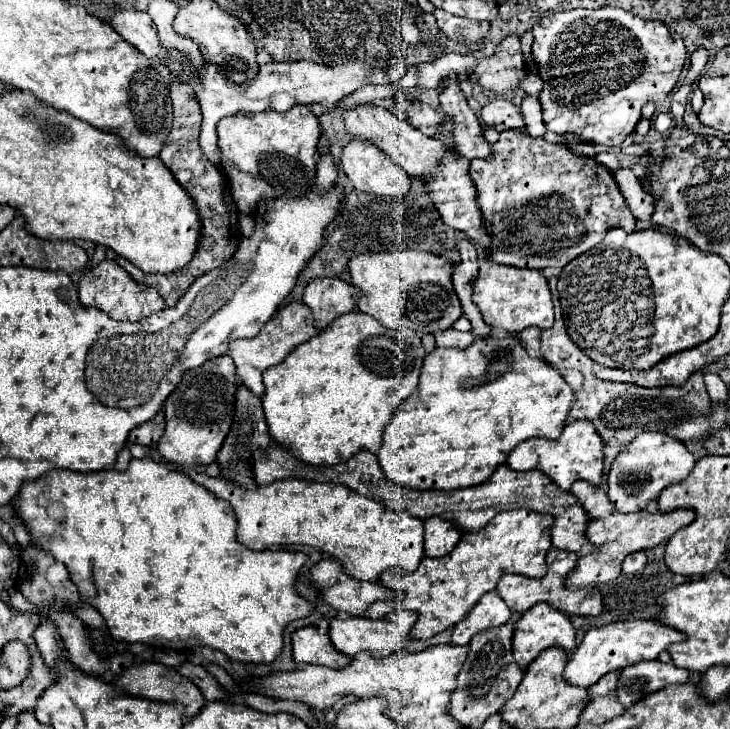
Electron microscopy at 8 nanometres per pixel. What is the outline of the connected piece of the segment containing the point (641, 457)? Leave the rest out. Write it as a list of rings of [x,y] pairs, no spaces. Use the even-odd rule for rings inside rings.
[[[642,433],[632,443],[622,447],[618,457],[614,459],[608,473],[608,499],[620,513],[642,511],[650,501],[658,499],[662,489],[684,481],[690,475],[694,463],[694,455],[682,441],[664,433]]]

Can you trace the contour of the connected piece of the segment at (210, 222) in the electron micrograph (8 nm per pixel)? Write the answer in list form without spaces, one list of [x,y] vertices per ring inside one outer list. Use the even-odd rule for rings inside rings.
[[[174,81],[172,83],[172,107],[174,107],[174,121],[172,121],[172,129],[158,153],[158,157],[162,159],[162,163],[172,171],[174,179],[182,185],[182,189],[192,197],[192,201],[196,203],[196,209],[198,209],[198,215],[200,215],[200,239],[198,239],[198,247],[196,247],[196,253],[192,257],[192,261],[174,271],[174,273],[162,273],[162,275],[150,275],[150,273],[144,273],[140,271],[138,267],[134,267],[130,261],[126,261],[124,257],[116,257],[116,263],[120,267],[124,267],[132,279],[140,285],[148,285],[148,287],[154,287],[166,301],[168,307],[174,307],[176,301],[188,291],[188,287],[204,273],[208,273],[210,269],[216,269],[220,267],[222,263],[226,263],[242,235],[238,231],[238,207],[230,195],[230,183],[228,183],[228,177],[224,175],[224,171],[220,171],[214,163],[208,161],[208,157],[204,155],[202,147],[198,145],[198,131],[200,131],[200,121],[202,121],[202,115],[200,115],[200,105],[198,105],[198,99],[192,91],[190,85],[184,85],[180,81]]]

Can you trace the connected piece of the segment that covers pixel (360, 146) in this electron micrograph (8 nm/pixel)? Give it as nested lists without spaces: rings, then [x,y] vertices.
[[[362,139],[350,141],[342,149],[340,163],[342,163],[342,171],[358,191],[380,195],[380,197],[406,197],[410,191],[410,185],[412,185],[410,175],[370,141],[362,141]]]

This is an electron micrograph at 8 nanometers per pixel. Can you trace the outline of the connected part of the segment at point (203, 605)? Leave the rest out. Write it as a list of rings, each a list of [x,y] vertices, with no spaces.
[[[150,457],[144,459],[132,459],[126,471],[116,471],[116,469],[106,469],[106,471],[96,471],[96,473],[76,473],[76,471],[48,471],[46,475],[26,481],[20,491],[18,491],[18,501],[14,505],[16,517],[22,521],[22,525],[28,529],[32,535],[34,547],[40,551],[52,551],[58,563],[64,563],[70,579],[78,587],[80,597],[90,603],[98,613],[104,617],[108,633],[114,641],[126,641],[126,643],[146,643],[152,647],[162,647],[162,649],[194,649],[194,647],[212,647],[222,653],[226,653],[234,661],[242,663],[272,663],[280,651],[282,651],[282,631],[288,623],[306,617],[312,613],[314,603],[306,601],[300,597],[294,589],[294,579],[300,571],[300,567],[306,561],[304,553],[294,553],[294,551],[250,551],[244,549],[236,541],[236,515],[234,509],[210,493],[198,483],[194,483],[188,475],[170,469],[164,463],[156,463]]]

